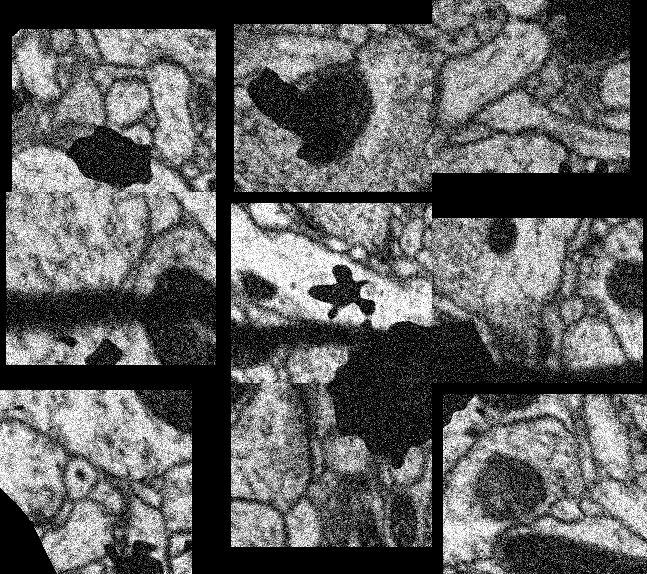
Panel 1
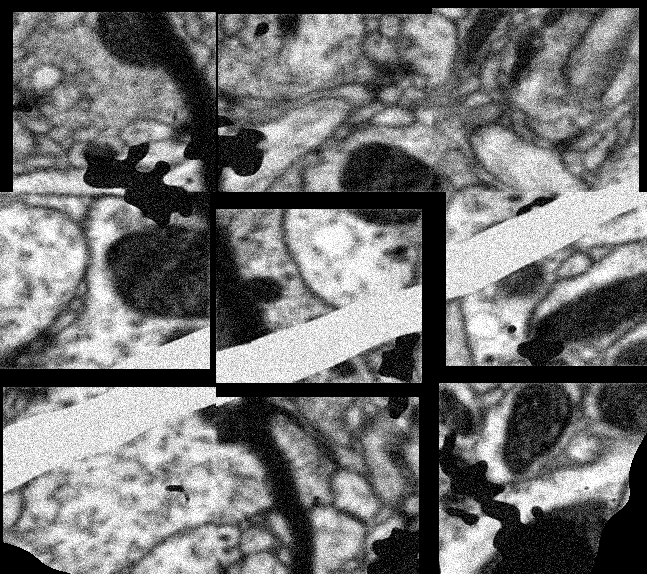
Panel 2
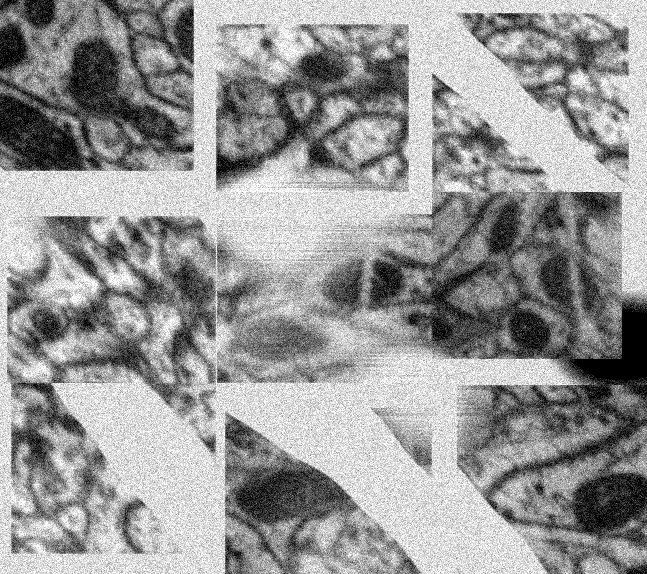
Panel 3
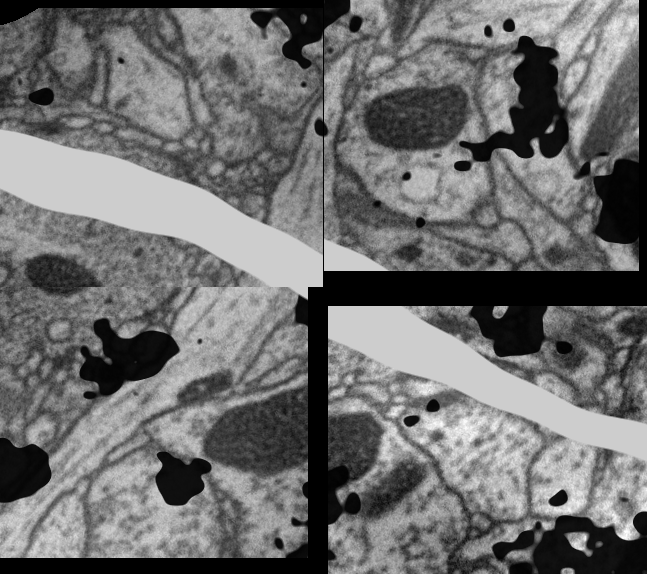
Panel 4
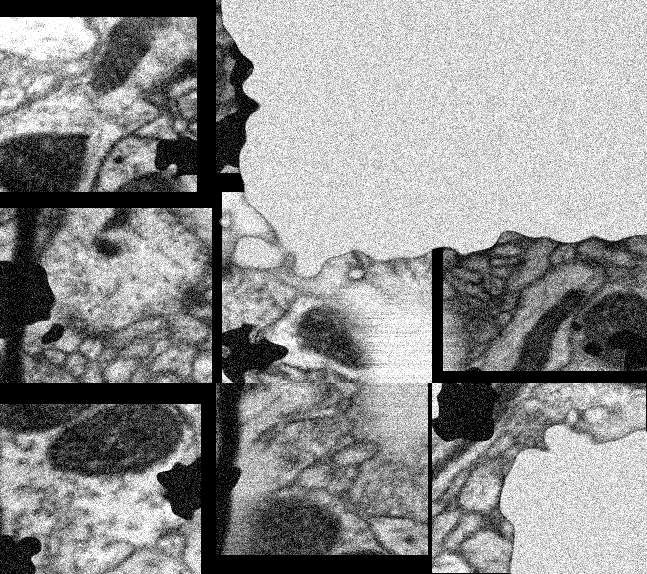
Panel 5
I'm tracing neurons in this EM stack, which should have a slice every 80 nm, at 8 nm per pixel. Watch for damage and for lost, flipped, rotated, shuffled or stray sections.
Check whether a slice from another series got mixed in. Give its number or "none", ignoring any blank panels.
3

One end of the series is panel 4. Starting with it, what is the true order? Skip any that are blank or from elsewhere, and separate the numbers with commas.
4, 2, 1, 5

